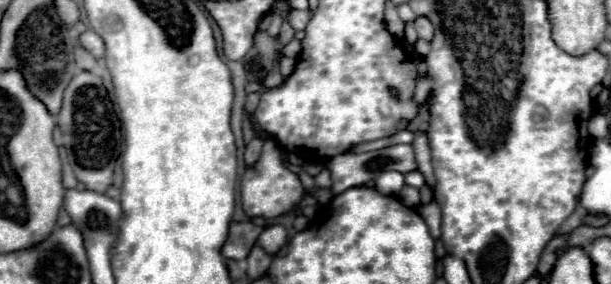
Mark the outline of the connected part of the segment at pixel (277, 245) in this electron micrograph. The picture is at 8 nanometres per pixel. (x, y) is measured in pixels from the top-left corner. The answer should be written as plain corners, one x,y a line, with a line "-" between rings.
271,225
271,227
267,227
267,229
261,233
259,241
257,241
257,245
259,245
265,253
269,253
269,255
277,253
285,243
287,243
287,231
285,231
281,225

